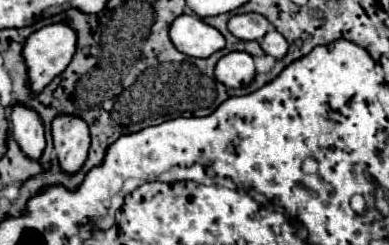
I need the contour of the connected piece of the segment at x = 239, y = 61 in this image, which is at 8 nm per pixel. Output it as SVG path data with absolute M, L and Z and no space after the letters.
M230 52L216 64L216 78L226 88L242 88L254 80L254 58L246 52Z

